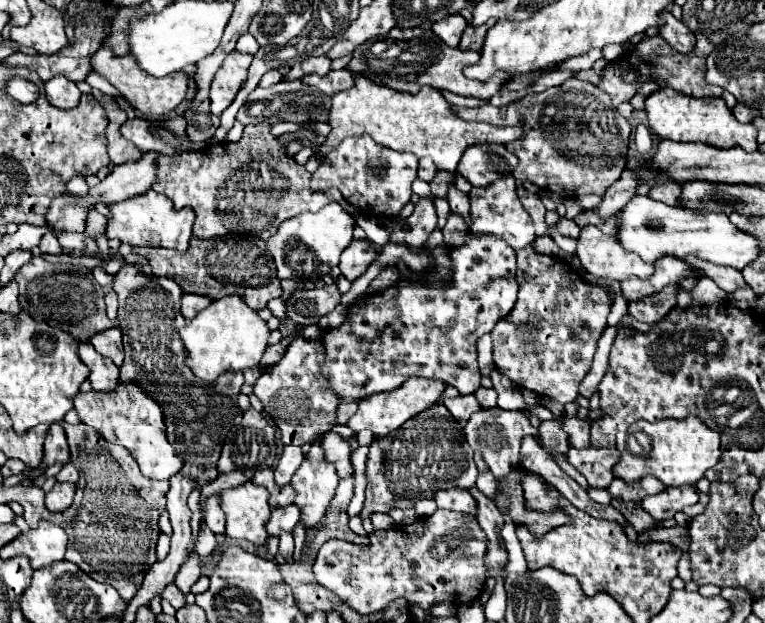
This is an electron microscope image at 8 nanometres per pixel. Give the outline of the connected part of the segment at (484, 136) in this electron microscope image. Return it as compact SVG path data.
M354 75L352 89L336 93L332 97L328 125L332 127L332 131L316 151L320 155L320 161L324 161L326 153L336 149L338 143L342 143L342 139L358 137L366 133L382 147L400 153L412 153L418 159L430 157L436 163L438 171L448 171L448 173L456 173L462 153L472 145L478 145L482 141L506 145L522 137L522 131L516 127L494 127L484 123L466 123L458 119L452 113L448 101L434 87L422 87L416 95L410 95L376 85L374 81L362 75Z

